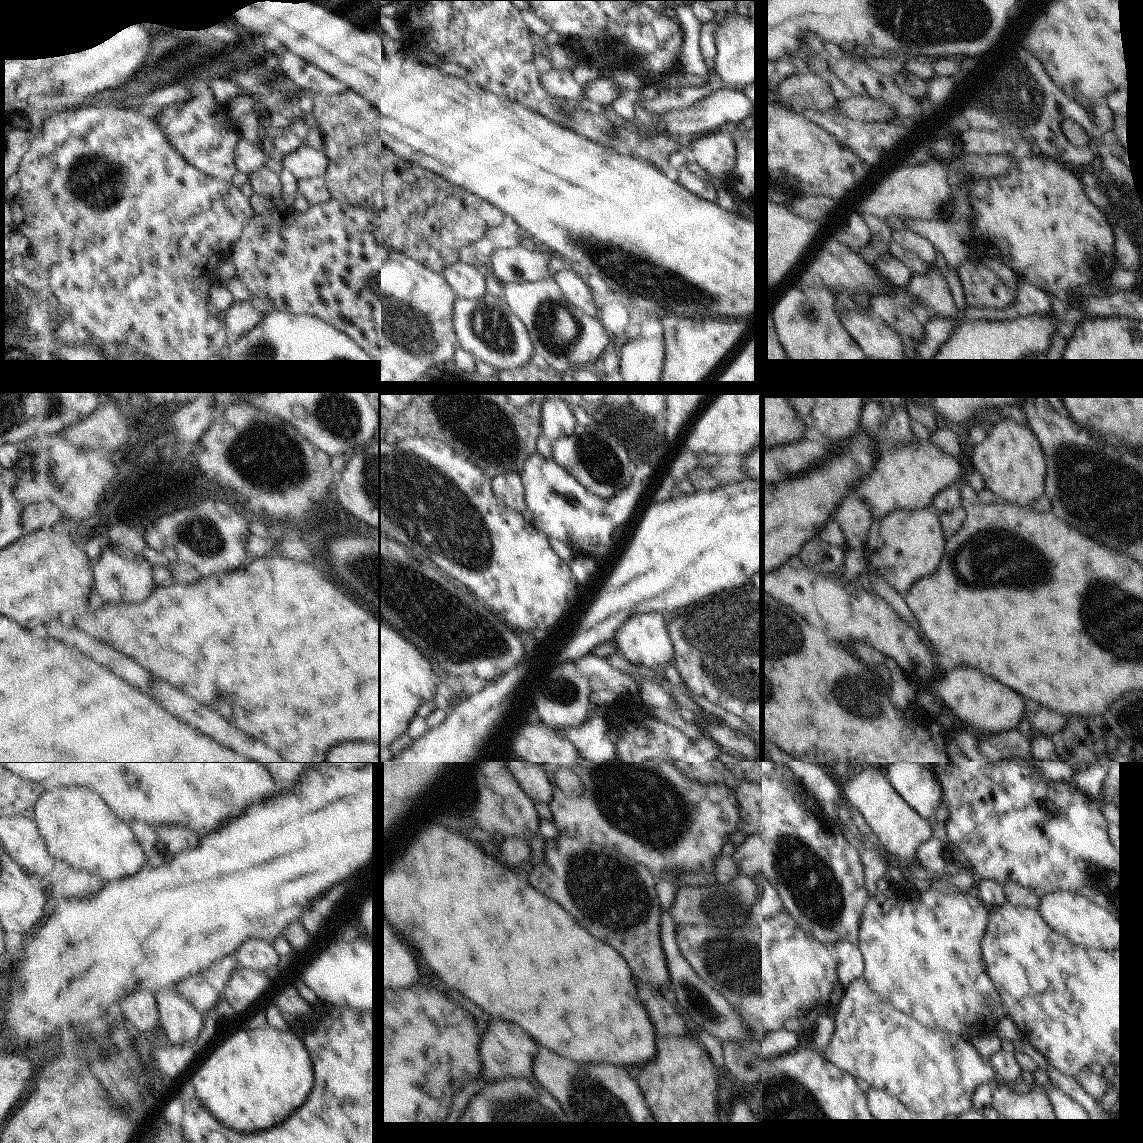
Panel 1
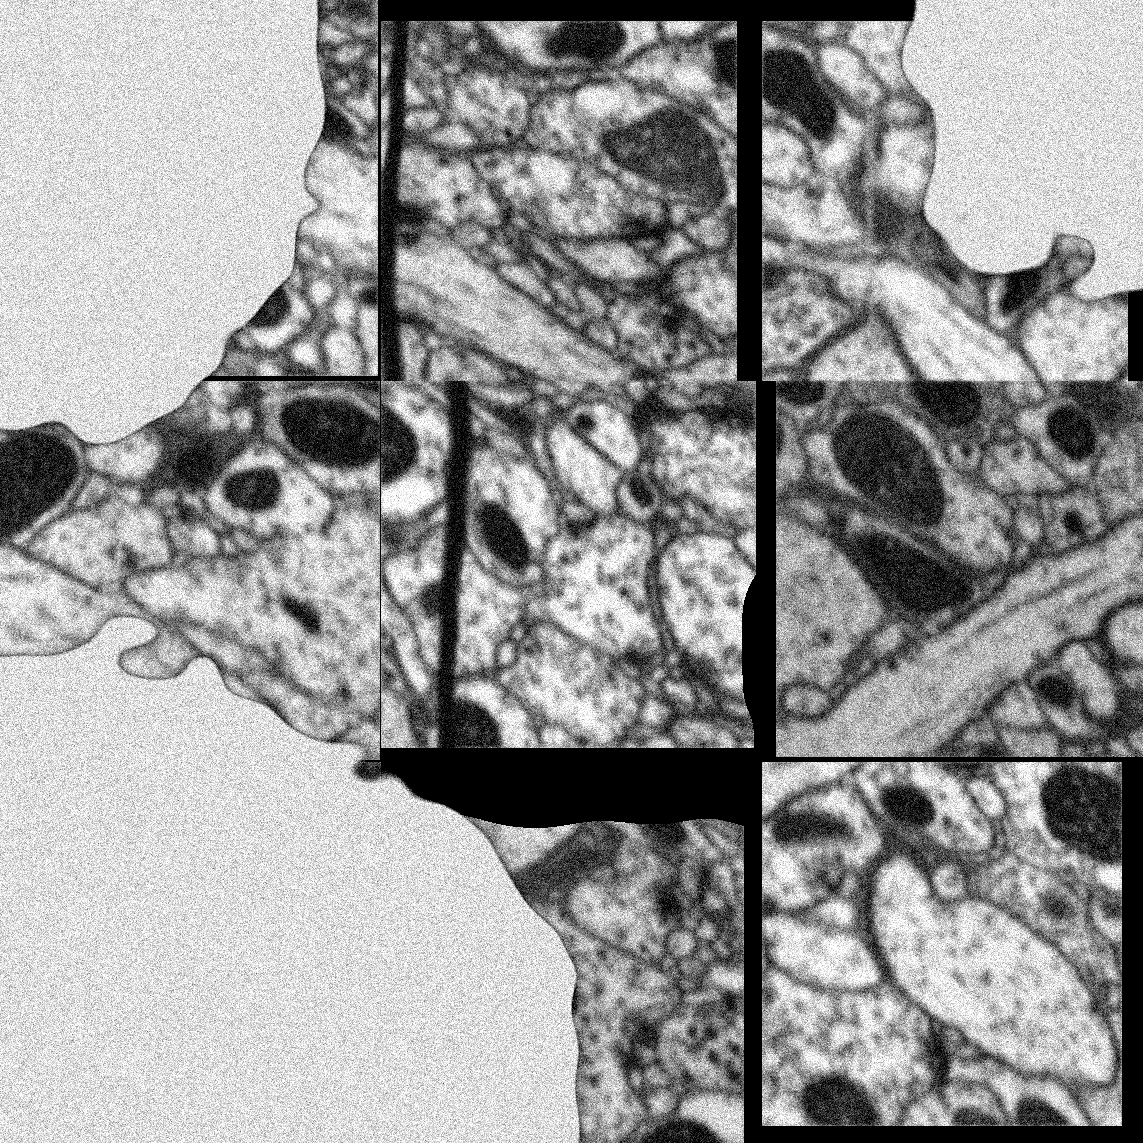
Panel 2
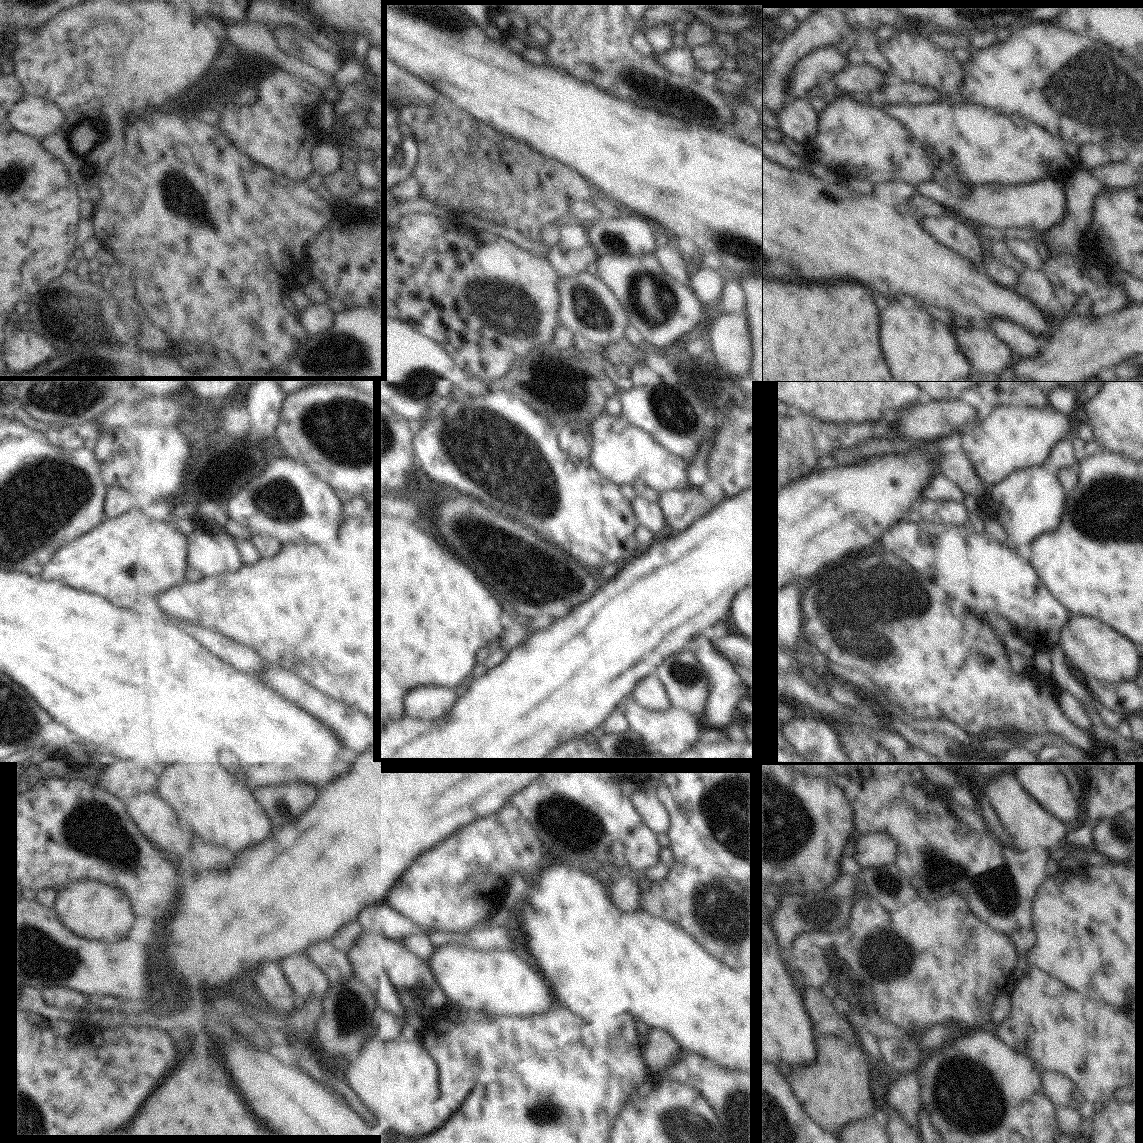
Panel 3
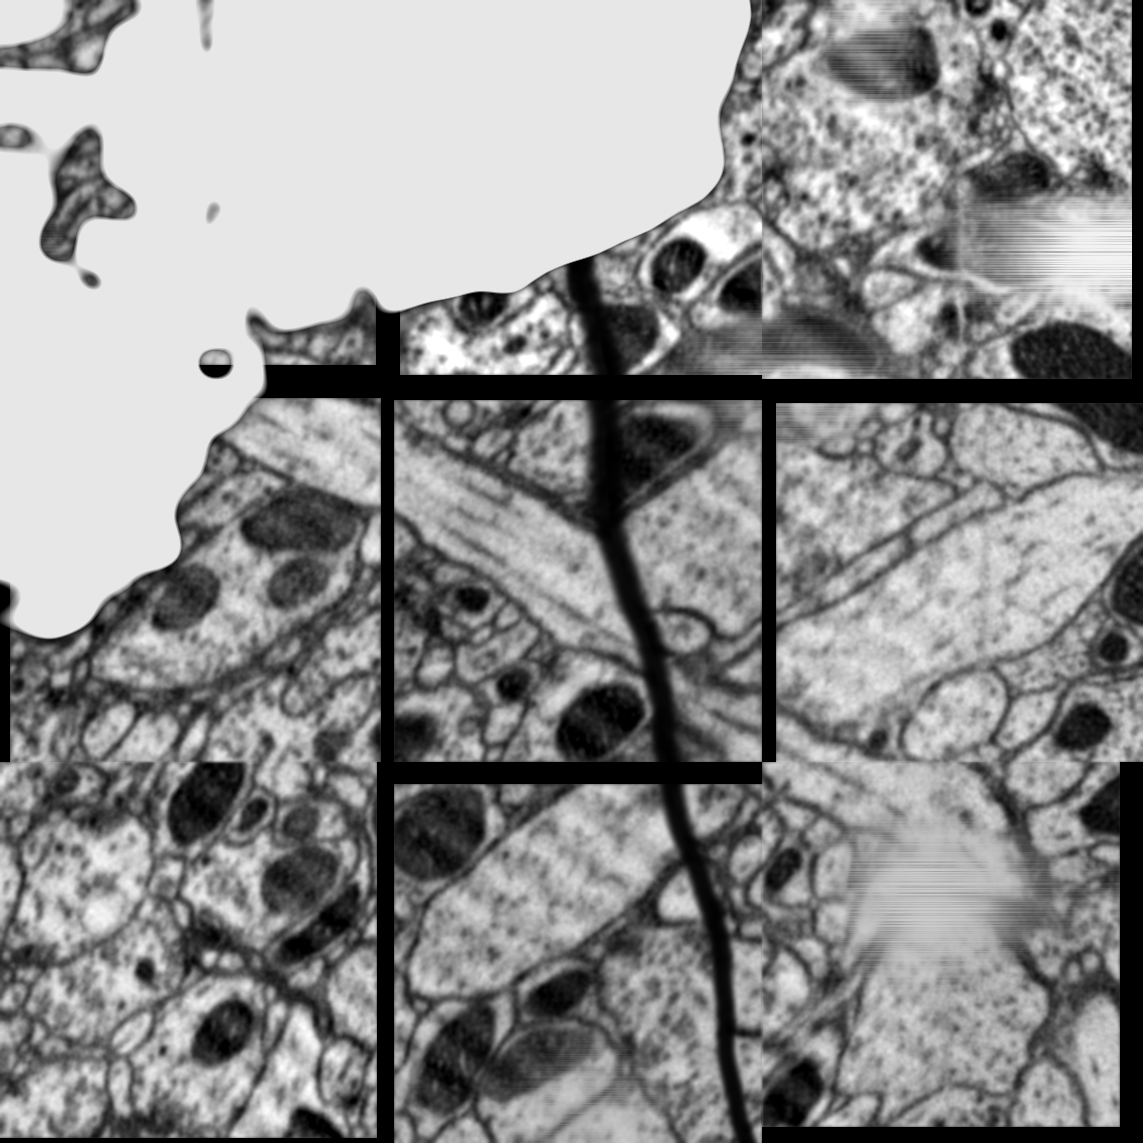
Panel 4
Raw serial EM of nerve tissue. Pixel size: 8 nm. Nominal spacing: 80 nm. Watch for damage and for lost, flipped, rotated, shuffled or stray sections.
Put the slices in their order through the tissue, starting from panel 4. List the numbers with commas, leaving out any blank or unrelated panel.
4, 1, 3, 2

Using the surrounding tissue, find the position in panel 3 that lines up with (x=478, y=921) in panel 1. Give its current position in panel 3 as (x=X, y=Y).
(x=600, y=951)

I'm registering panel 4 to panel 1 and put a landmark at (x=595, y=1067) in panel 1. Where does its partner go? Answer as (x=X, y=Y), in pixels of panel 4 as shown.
(x=463, y=1005)

